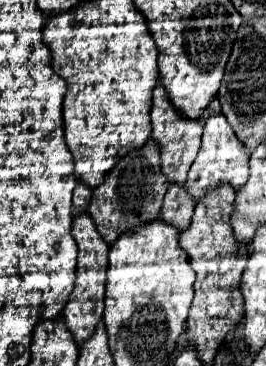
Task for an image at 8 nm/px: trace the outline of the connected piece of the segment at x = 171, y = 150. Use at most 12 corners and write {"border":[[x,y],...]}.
{"border":[[162,84],[152,98],[152,140],[162,174],[184,186],[200,150],[200,120],[182,118]]}

